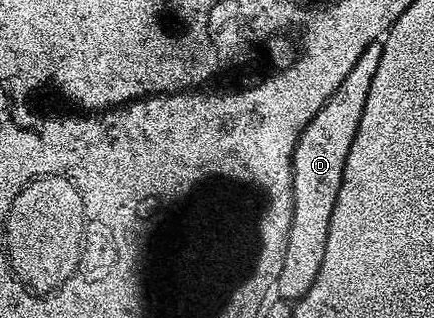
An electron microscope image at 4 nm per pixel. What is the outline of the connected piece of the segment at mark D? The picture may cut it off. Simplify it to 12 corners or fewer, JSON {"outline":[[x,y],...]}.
{"outline":[[363,49],[293,154],[282,300],[319,277],[343,165],[379,70]]}

